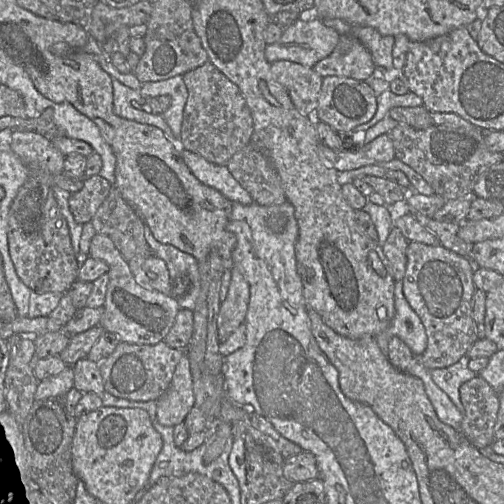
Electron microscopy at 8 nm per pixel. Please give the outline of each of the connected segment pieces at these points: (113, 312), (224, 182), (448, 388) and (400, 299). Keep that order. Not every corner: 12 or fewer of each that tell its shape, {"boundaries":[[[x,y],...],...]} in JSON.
{"boundaries":[[[107,235],[88,256],[109,267],[99,324],[119,341],[163,341],[177,299],[140,286]],[[179,146],[178,152],[202,184],[230,202],[254,202],[226,166]],[[464,355],[449,367],[431,370],[436,385],[463,416],[460,386],[477,375]],[[395,281],[395,316],[375,339],[386,357],[393,336],[415,355],[427,347],[420,317]]]}

